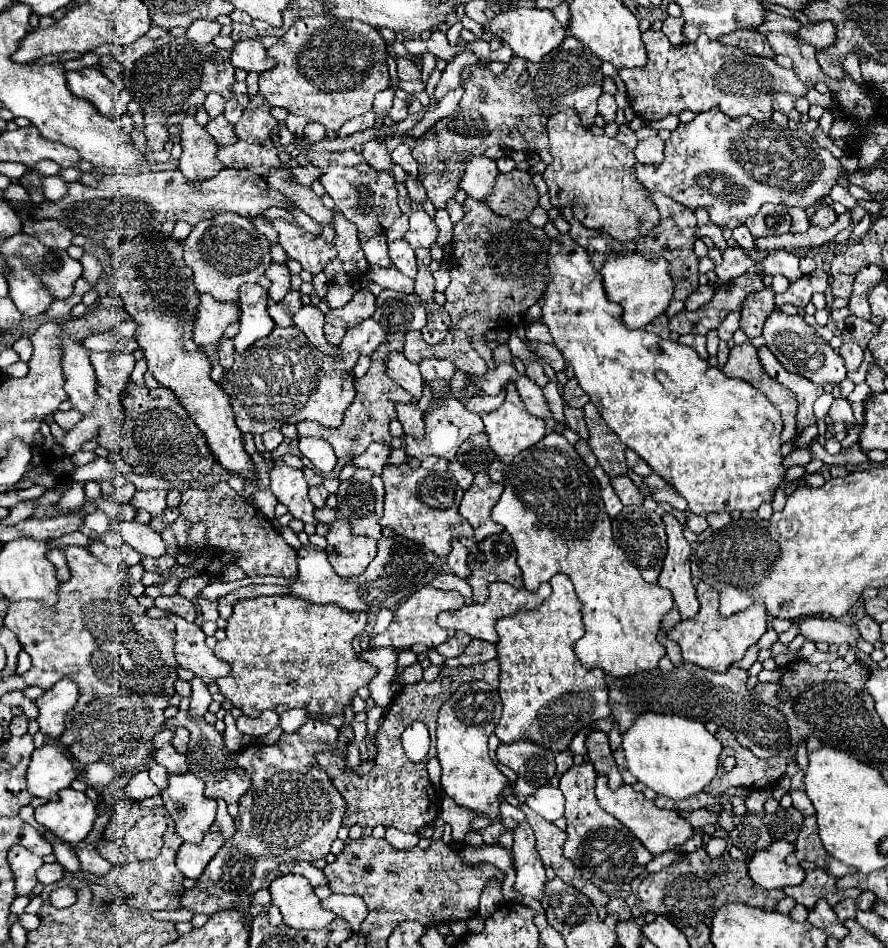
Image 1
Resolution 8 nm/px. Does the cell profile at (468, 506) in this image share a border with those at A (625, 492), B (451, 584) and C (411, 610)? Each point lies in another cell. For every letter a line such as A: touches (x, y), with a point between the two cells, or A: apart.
A: apart
B: apart
C: apart

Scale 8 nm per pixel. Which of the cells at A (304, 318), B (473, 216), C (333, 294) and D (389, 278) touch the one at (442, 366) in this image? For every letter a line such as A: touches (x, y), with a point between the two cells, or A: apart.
A: apart
B: touches (440, 358)
C: apart
D: apart

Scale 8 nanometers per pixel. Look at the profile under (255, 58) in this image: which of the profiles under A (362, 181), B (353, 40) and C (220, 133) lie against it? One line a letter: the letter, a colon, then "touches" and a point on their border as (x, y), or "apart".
A: apart
B: touches (273, 62)
C: apart

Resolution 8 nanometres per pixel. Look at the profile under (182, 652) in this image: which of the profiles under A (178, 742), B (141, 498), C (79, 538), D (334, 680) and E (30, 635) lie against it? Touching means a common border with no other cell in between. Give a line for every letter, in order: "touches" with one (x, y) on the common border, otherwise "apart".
A: apart
B: apart
C: apart
D: touches (222, 660)
E: touches (175, 640)

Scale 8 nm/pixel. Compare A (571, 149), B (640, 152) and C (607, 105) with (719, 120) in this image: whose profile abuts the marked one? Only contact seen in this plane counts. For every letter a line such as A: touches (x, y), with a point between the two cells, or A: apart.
A: touches (637, 178)
B: touches (656, 163)
C: apart

